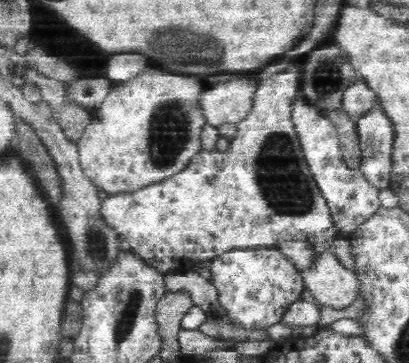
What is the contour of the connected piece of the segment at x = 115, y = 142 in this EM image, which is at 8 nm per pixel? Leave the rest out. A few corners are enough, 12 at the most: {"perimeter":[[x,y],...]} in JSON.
{"perimeter":[[200,77],[112,86],[78,163],[108,195],[179,174],[208,125]]}

